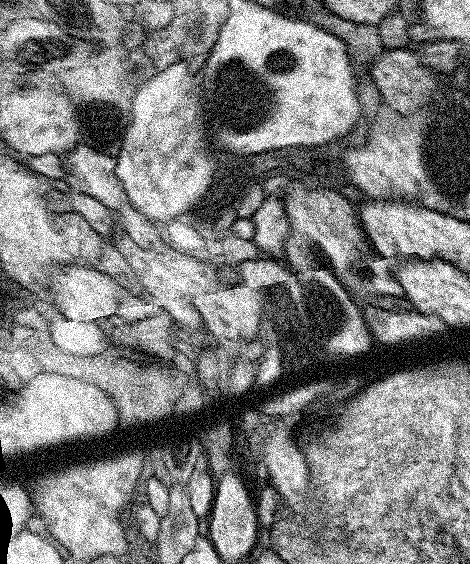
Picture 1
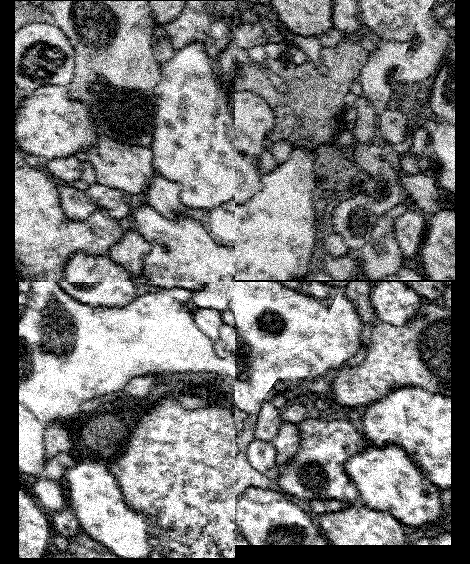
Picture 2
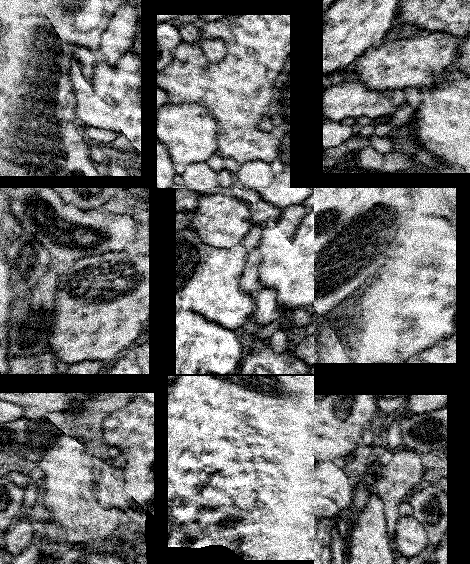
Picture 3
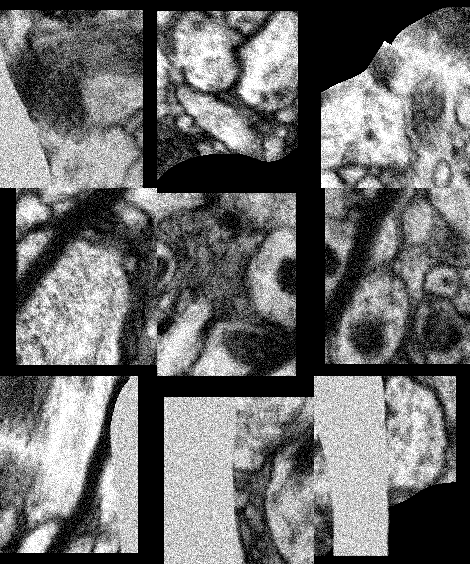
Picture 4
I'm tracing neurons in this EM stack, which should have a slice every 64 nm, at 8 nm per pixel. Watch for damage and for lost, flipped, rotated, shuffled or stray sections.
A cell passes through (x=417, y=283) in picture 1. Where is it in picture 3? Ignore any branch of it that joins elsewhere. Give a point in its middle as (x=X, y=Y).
(x=358, y=21)

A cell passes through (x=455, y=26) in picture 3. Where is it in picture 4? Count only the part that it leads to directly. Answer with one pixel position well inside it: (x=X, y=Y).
(x=447, y=336)

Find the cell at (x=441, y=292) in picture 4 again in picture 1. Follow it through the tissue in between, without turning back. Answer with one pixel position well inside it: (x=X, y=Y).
(x=243, y=228)

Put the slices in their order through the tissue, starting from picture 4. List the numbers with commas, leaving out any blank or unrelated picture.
4, 2, 1, 3

